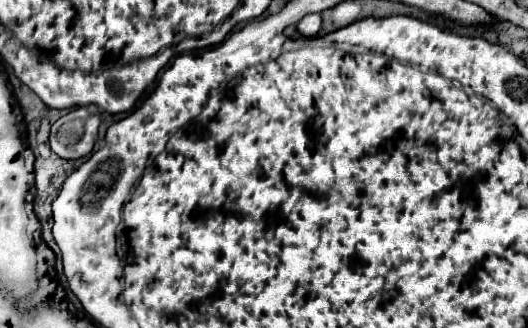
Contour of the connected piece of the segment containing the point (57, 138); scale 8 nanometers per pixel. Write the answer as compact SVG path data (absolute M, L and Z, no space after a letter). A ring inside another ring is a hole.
M95 104L73 108L51 126L51 150L67 160L87 156L97 140L101 112Z

